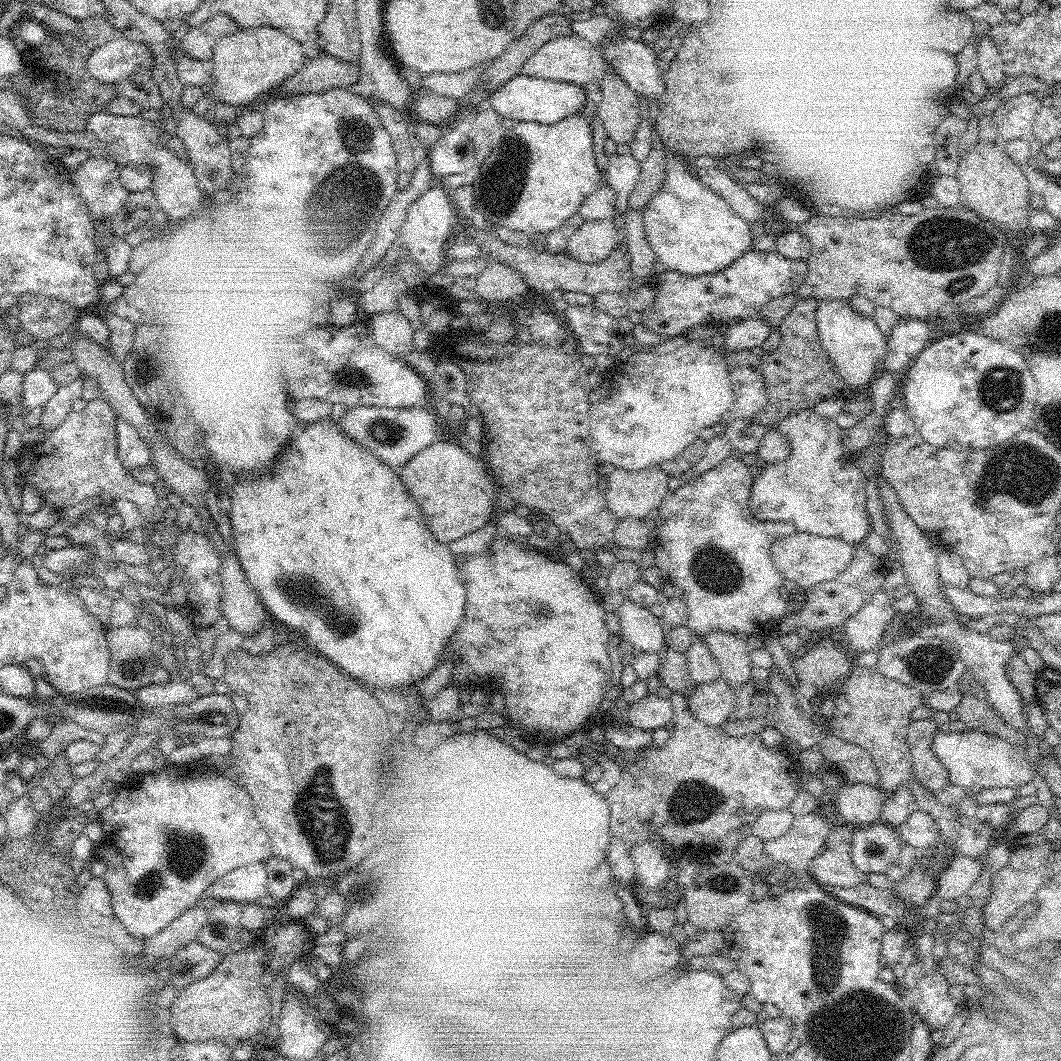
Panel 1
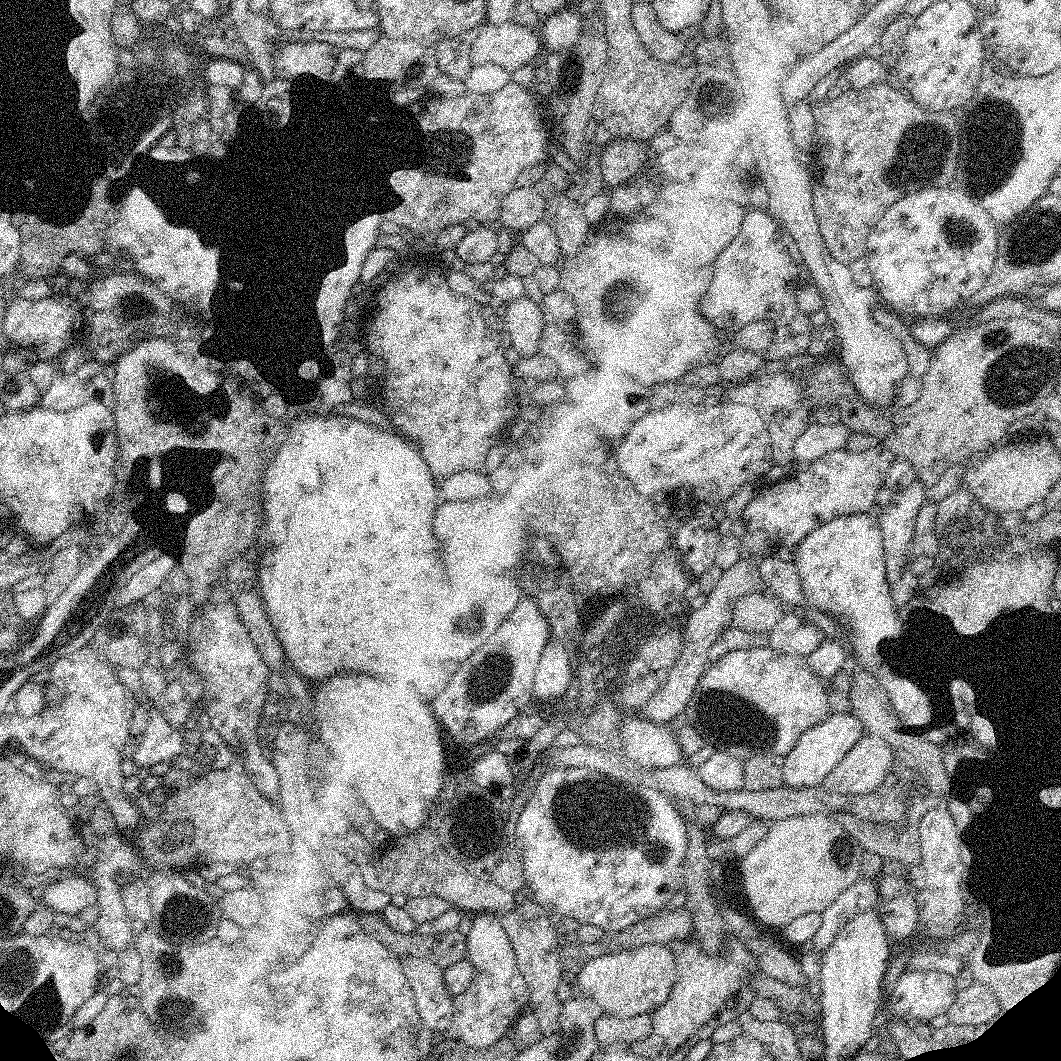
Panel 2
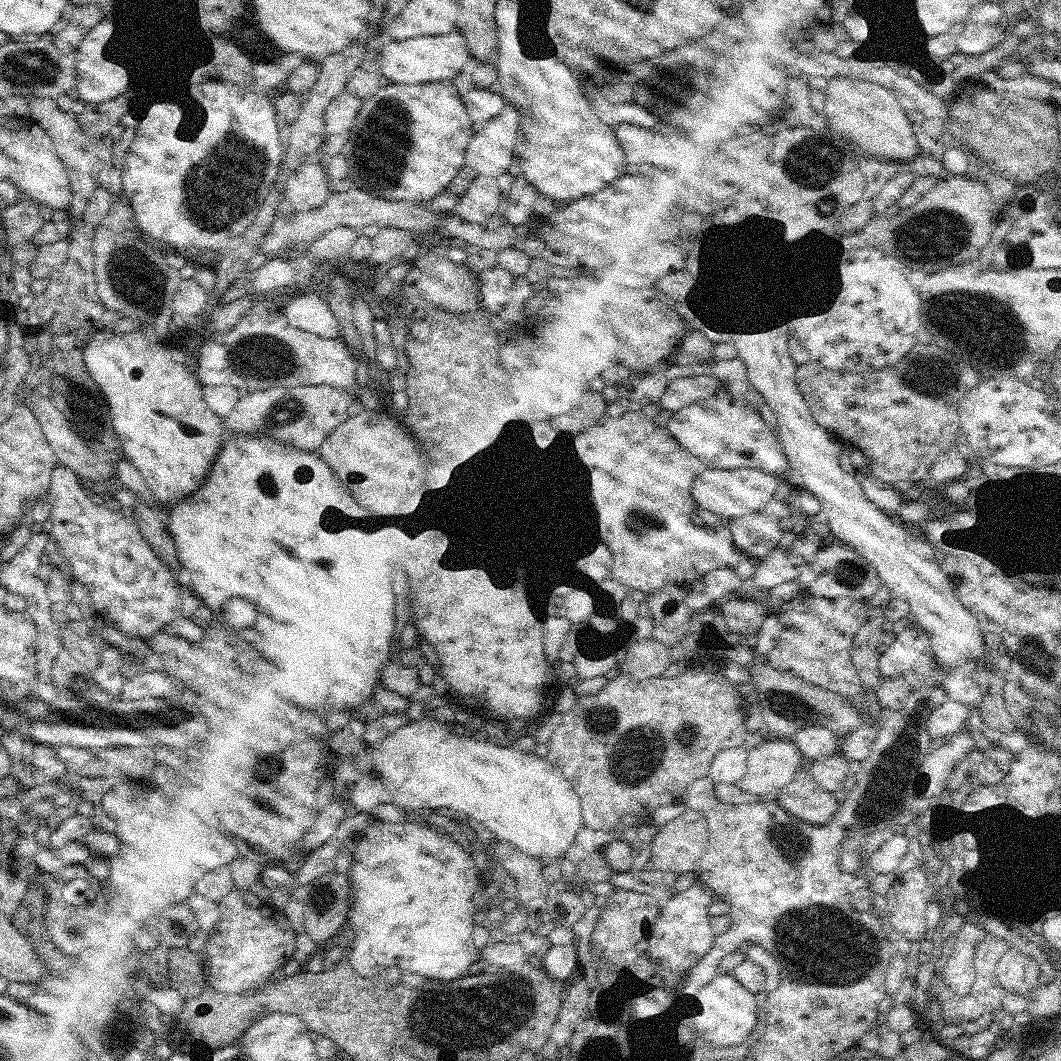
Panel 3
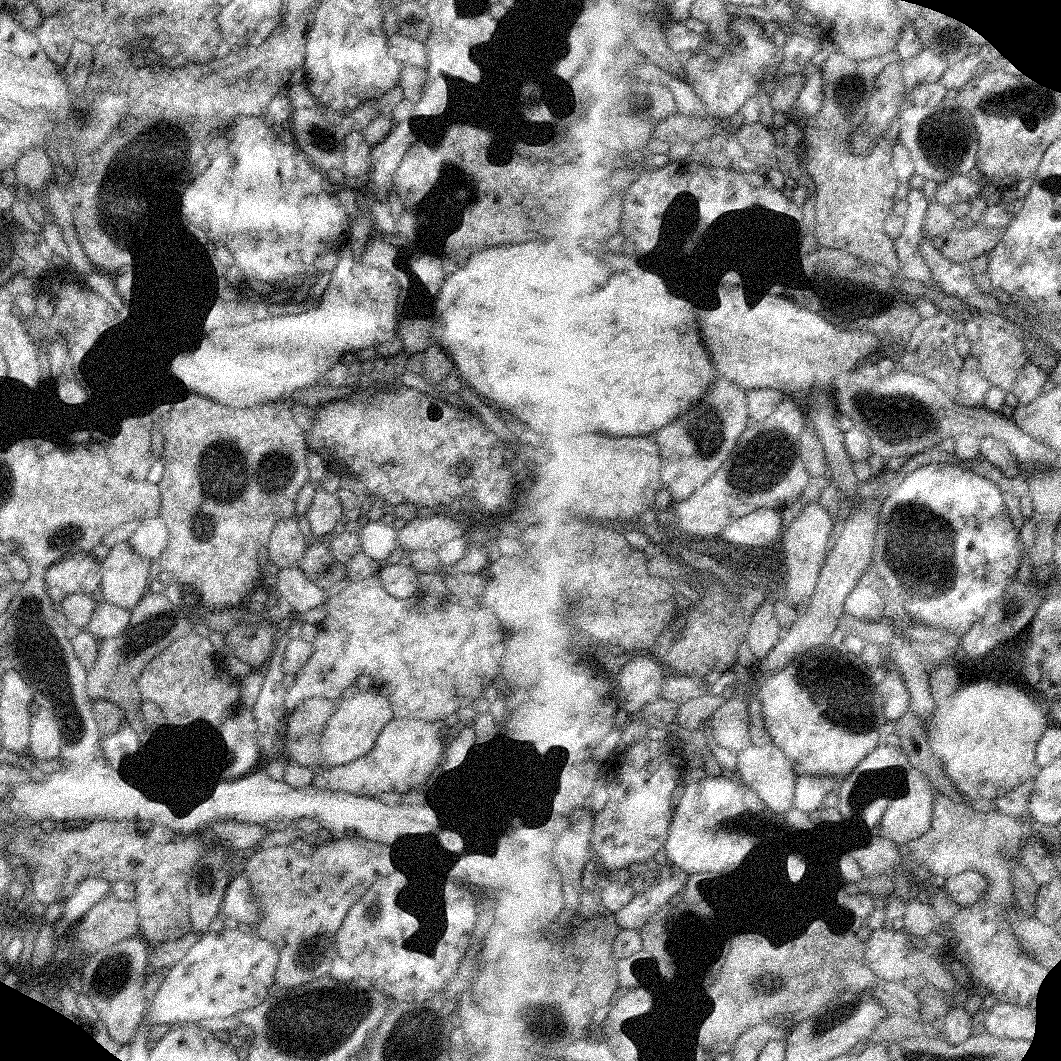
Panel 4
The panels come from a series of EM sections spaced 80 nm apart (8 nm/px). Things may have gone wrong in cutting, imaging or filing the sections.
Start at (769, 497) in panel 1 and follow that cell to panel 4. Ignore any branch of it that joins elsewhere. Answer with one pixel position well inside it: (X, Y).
(401, 759)

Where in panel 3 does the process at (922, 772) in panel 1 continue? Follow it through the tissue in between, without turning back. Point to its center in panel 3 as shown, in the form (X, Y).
(864, 655)

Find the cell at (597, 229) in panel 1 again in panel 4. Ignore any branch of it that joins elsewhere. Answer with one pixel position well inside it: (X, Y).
(728, 725)

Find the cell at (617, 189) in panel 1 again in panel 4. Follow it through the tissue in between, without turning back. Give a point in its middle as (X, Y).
(812, 791)

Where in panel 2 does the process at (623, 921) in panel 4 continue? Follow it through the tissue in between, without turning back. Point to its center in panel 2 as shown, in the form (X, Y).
(897, 523)

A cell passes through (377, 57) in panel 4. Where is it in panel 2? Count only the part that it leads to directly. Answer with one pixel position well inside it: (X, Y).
(39, 330)

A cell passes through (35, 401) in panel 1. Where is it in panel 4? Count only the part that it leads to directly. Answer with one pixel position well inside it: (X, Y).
(962, 187)

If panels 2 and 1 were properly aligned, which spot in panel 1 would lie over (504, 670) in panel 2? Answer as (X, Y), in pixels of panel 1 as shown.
(370, 376)

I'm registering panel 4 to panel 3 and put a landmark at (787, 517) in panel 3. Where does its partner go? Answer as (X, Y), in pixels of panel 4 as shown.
(304, 749)

